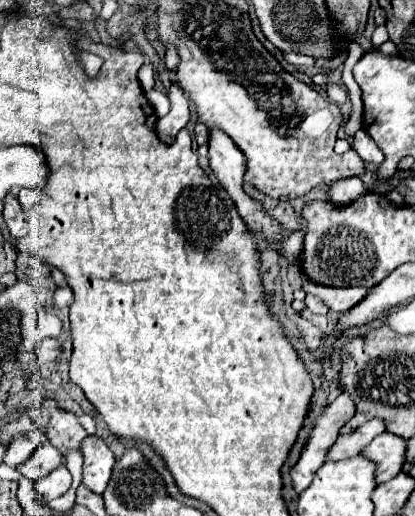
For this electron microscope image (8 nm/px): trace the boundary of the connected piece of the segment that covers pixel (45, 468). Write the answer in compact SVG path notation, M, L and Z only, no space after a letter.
M45 441L29 459L27 463L23 463L19 467L19 471L29 477L31 481L37 481L37 479L43 479L45 475L49 475L49 471L55 471L57 467L61 467L63 459L61 459L61 453L49 443Z

